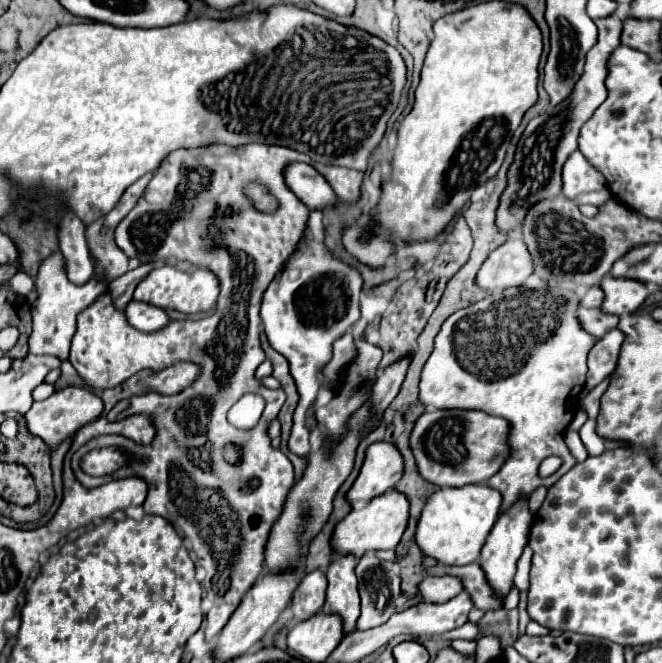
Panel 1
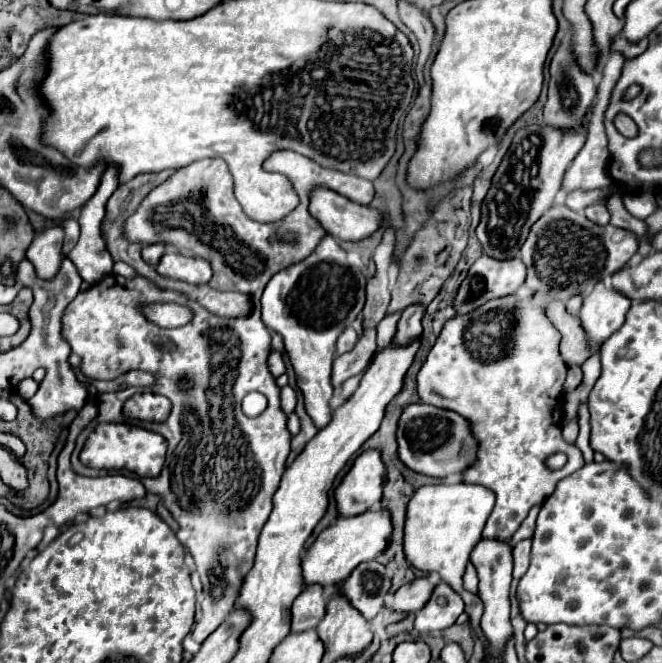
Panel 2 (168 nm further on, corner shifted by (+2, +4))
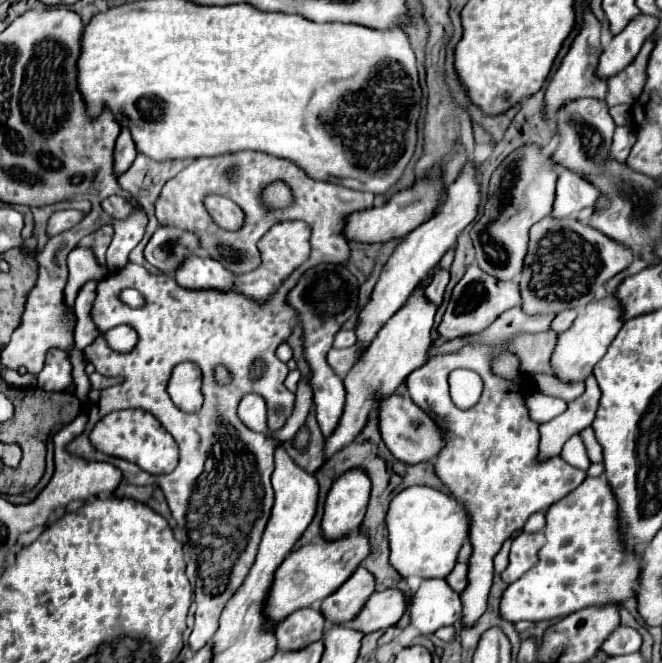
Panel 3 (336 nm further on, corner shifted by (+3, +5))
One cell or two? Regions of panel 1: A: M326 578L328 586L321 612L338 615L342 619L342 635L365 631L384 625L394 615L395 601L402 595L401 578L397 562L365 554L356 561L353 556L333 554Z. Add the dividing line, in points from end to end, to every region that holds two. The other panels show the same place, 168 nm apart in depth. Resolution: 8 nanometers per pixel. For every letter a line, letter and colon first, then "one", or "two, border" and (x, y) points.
A: two, border (357, 561), (354, 564), (354, 574), (359, 596), (359, 617), (356, 622), (358, 629)

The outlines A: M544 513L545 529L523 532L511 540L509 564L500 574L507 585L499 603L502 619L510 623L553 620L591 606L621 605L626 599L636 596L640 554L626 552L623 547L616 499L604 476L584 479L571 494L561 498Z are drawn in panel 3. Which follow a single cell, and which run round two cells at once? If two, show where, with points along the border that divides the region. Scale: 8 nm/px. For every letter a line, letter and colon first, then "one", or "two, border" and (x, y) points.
A: two, border (545, 529), (544, 542), (537, 552), (536, 564), (532, 569), (507, 585)

